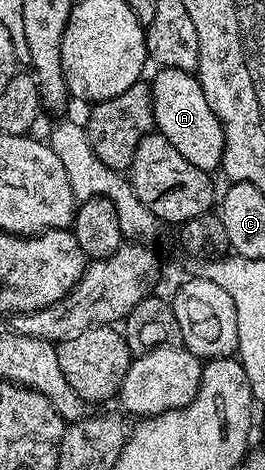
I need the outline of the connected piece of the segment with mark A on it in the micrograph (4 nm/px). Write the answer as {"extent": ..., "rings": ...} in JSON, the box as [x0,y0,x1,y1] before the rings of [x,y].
{"extent":[150,66,224,173],"rings":[[[164,66],[157,72],[160,73],[150,80],[155,131],[165,136],[170,146],[186,158],[186,162],[194,162],[194,166],[203,172],[215,173],[215,168],[217,171],[224,162],[224,128],[210,106],[199,79],[175,66]]]}

